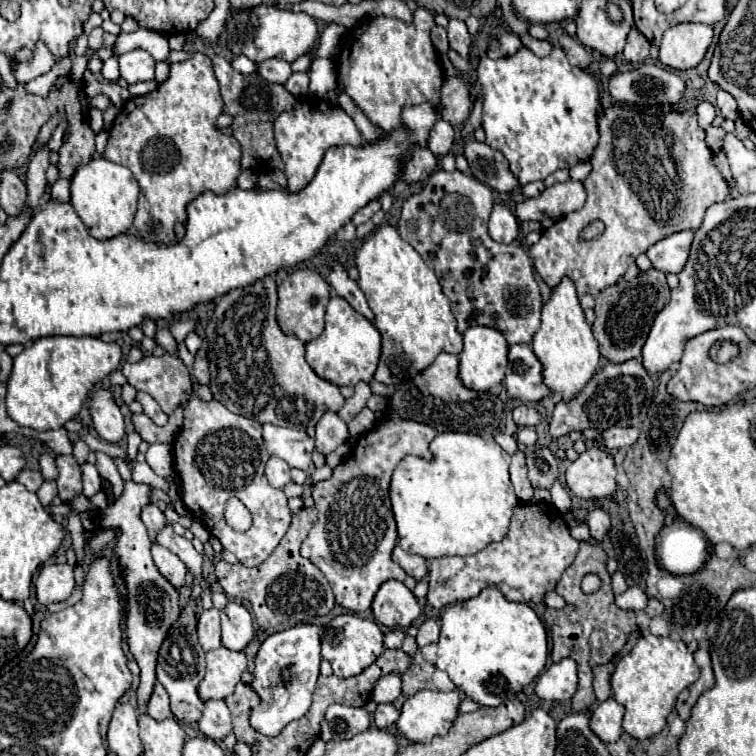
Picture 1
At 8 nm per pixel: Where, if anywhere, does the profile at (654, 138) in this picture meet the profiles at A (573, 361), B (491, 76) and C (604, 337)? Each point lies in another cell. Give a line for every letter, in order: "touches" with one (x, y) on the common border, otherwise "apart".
A: touches (573, 282)
B: touches (598, 135)
C: touches (608, 286)

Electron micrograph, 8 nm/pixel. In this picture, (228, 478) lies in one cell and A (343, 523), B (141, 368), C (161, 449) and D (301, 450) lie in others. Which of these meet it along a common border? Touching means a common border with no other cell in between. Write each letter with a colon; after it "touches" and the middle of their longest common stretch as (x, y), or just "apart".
A: apart
B: touches (187, 399)
C: touches (173, 459)
D: touches (263, 441)

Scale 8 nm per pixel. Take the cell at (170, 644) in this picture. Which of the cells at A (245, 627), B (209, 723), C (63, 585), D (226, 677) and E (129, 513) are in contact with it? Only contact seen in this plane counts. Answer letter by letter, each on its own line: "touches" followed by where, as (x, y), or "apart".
A: apart
B: touches (201, 713)
C: apart
D: touches (203, 679)
E: touches (162, 642)

